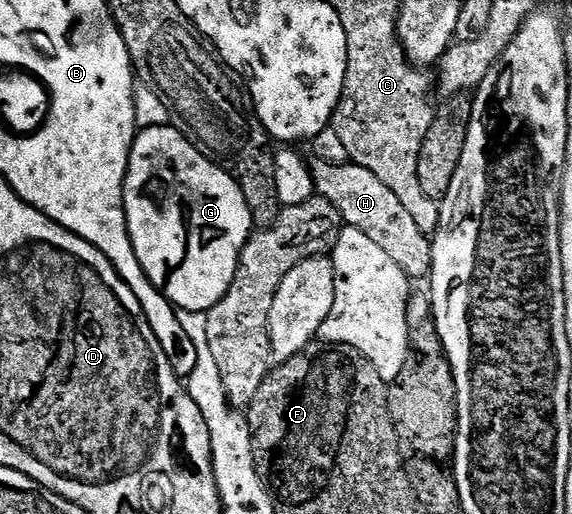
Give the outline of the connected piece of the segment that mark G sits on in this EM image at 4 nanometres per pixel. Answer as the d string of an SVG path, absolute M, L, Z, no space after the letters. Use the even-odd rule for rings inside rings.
M172 127L137 131L124 179L126 222L130 242L134 242L134 254L138 254L138 262L142 262L146 278L150 278L156 289L163 292L173 308L208 313L234 282L240 255L254 231L254 217L238 182L227 167L209 158L187 135L184 137Z

